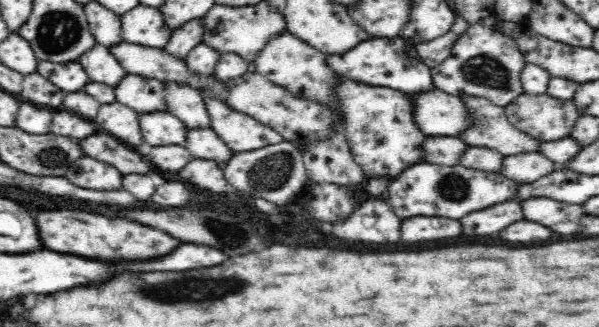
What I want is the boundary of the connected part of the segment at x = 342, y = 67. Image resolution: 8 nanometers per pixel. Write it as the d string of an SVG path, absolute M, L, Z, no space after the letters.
M400 36L393 38L377 38L359 42L355 48L345 54L327 54L327 65L341 77L371 86L382 86L404 93L427 92L437 90L433 83L431 67L421 62L416 45L407 42Z

